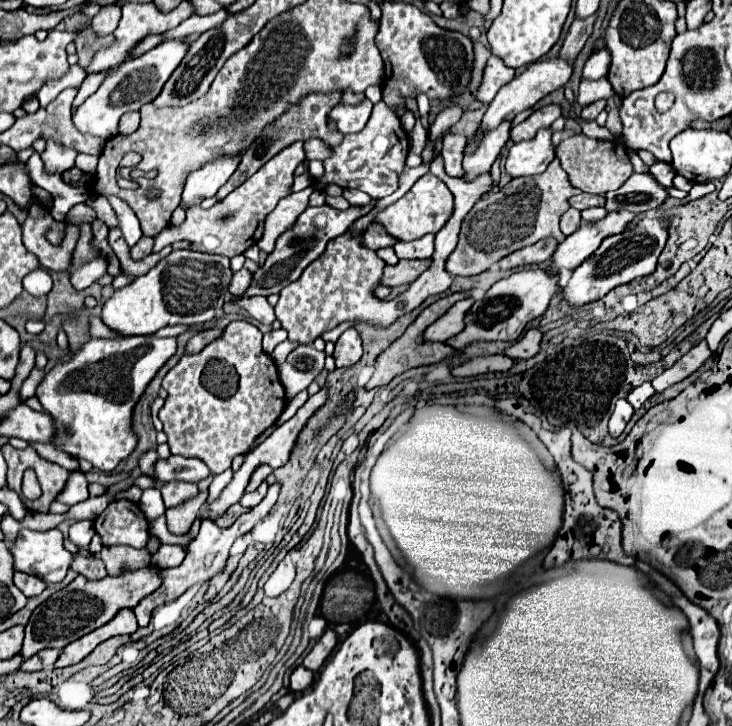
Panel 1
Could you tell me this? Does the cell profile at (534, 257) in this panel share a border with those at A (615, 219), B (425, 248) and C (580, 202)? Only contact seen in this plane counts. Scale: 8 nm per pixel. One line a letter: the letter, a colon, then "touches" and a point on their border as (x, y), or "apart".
A: touches (552, 251)
B: apart
C: apart

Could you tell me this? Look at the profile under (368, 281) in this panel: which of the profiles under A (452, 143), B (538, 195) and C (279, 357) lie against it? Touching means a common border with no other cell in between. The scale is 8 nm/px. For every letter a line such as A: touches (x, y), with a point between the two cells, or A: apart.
A: touches (445, 168)
B: touches (458, 239)
C: touches (293, 341)

